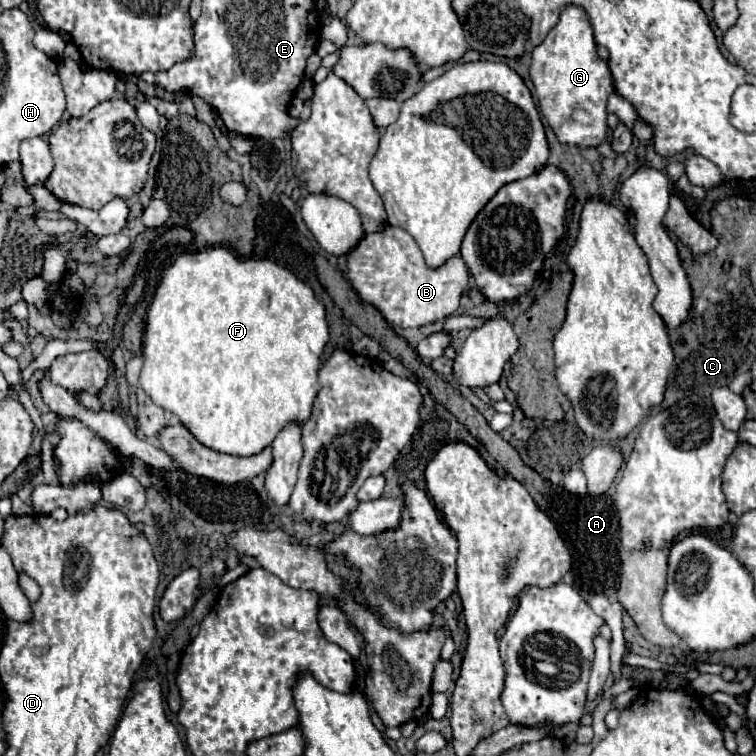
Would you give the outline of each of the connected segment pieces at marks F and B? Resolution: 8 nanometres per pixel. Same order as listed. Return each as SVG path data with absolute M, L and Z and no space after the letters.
M211 247L197 253L183 253L179 255L163 273L161 283L155 291L153 303L147 311L147 325L145 325L145 341L143 341L143 369L141 369L141 387L151 397L151 401L165 411L171 411L179 421L193 433L193 437L203 443L205 447L237 455L237 457L251 457L261 453L269 447L275 435L289 423L305 423L311 417L313 401L319 393L317 371L321 365L323 347L329 341L329 327L325 321L325 309L315 299L315 293L309 285L297 279L289 269L269 261L269 259L241 259L229 247Z
M387 227L381 233L365 235L347 255L349 281L365 303L371 303L393 327L423 327L457 311L461 293L467 287L467 267L461 255L451 257L443 267L429 269L415 239L399 229Z

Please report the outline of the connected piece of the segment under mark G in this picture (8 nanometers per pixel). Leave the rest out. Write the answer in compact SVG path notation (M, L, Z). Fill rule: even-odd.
M577 5L563 9L559 23L545 41L531 51L531 81L539 101L541 115L547 119L557 139L575 147L597 147L607 139L607 97L613 91L613 77L597 55L593 31L585 11Z

